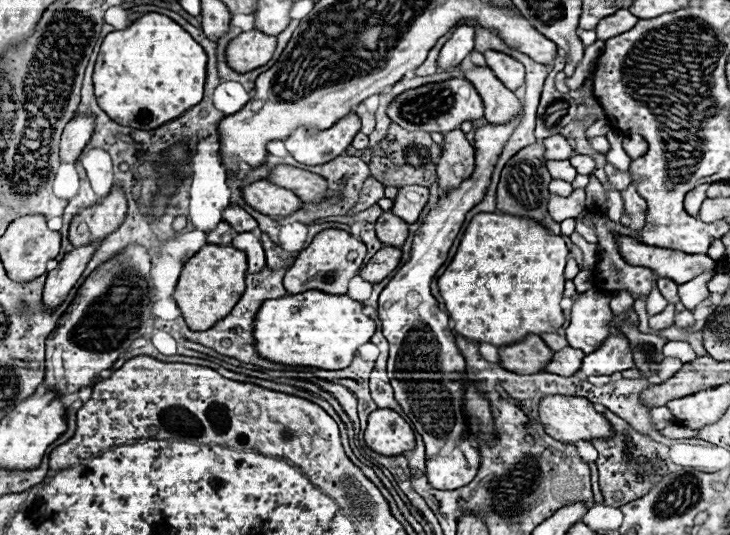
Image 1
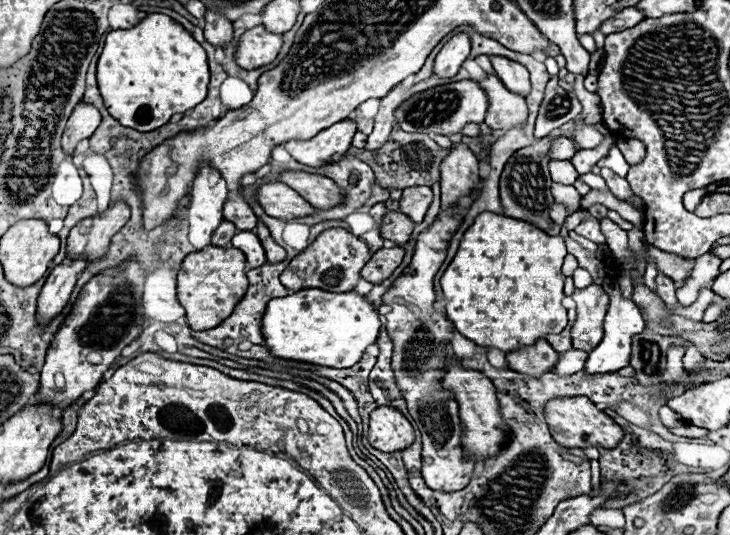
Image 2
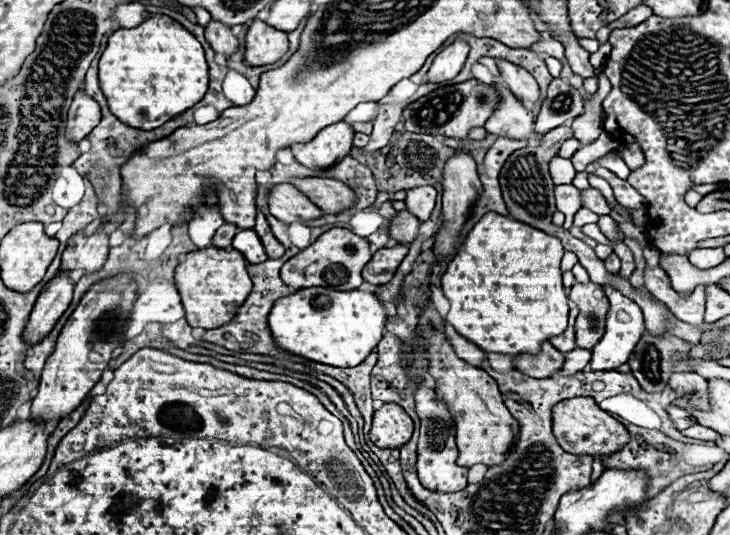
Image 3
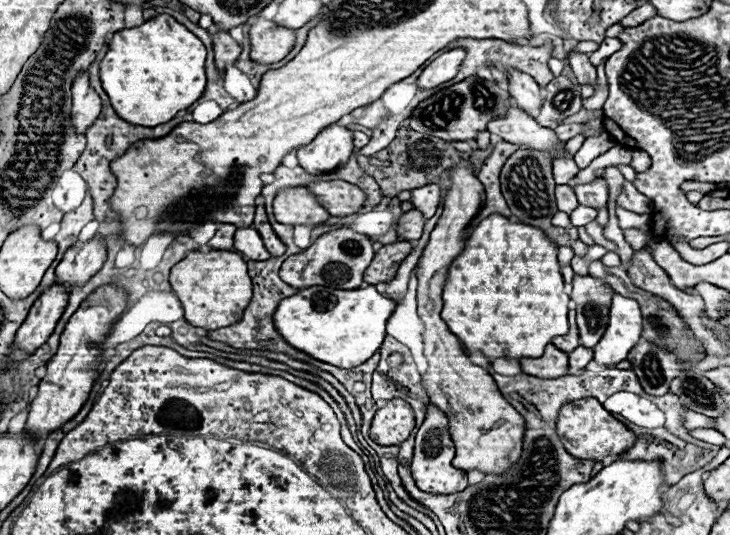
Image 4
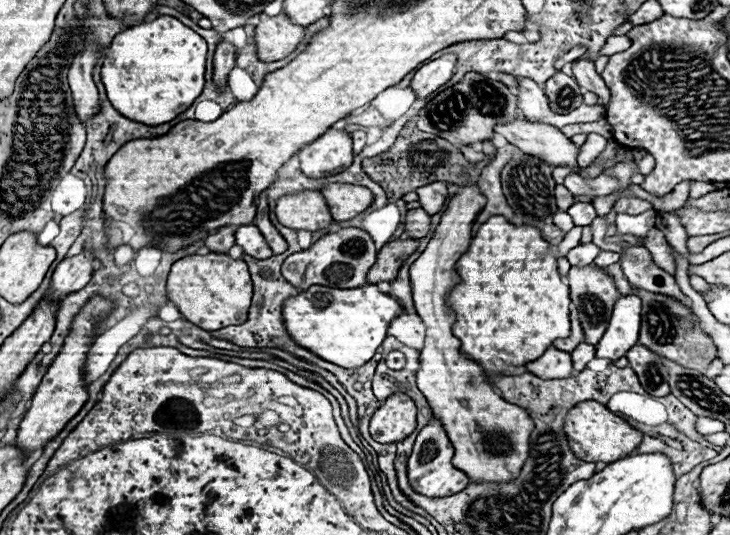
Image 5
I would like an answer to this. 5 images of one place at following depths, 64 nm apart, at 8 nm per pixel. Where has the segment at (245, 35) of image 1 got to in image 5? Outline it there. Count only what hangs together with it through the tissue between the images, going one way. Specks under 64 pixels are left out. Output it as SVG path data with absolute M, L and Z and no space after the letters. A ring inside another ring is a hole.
M260 14L260 24L254 30L256 54L262 62L276 62L292 54L304 36L304 28L292 24L284 14L268 18Z

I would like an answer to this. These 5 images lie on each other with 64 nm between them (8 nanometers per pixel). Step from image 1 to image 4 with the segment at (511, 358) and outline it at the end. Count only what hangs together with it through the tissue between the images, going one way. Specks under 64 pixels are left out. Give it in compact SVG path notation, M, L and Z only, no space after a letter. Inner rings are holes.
M546 346L540 358L522 358L520 360L522 372L538 378L558 378L564 376L568 370L568 354L562 354L554 346Z

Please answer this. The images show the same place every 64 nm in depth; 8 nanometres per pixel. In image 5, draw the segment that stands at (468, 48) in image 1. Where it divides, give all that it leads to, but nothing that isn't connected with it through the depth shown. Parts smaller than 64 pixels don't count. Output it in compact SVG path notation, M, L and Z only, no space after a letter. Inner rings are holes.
M444 54L442 58L420 66L412 78L410 88L414 90L418 98L432 94L436 88L440 88L442 84L446 84L452 78L456 62L458 62L456 54Z

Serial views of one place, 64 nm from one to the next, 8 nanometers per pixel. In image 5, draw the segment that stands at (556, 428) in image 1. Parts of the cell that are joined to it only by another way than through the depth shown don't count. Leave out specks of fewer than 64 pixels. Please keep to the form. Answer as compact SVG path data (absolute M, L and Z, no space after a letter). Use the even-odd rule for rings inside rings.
M586 400L586 402L580 402L574 408L570 408L570 412L564 418L562 430L568 438L568 444L574 450L574 454L578 458L590 460L590 462L606 464L606 462L614 462L614 458L630 456L636 450L636 446L642 442L642 432L634 430L628 422L614 416L606 406L602 406L600 402L594 402L594 400Z

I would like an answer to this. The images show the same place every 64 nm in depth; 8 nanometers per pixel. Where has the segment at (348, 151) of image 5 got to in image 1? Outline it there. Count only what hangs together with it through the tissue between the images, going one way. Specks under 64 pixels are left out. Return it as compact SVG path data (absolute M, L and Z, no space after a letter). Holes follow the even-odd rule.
M350 112L340 118L332 128L318 130L308 134L304 126L294 130L286 140L286 150L306 166L320 166L334 158L338 158L352 142L352 138L360 132L360 118Z

